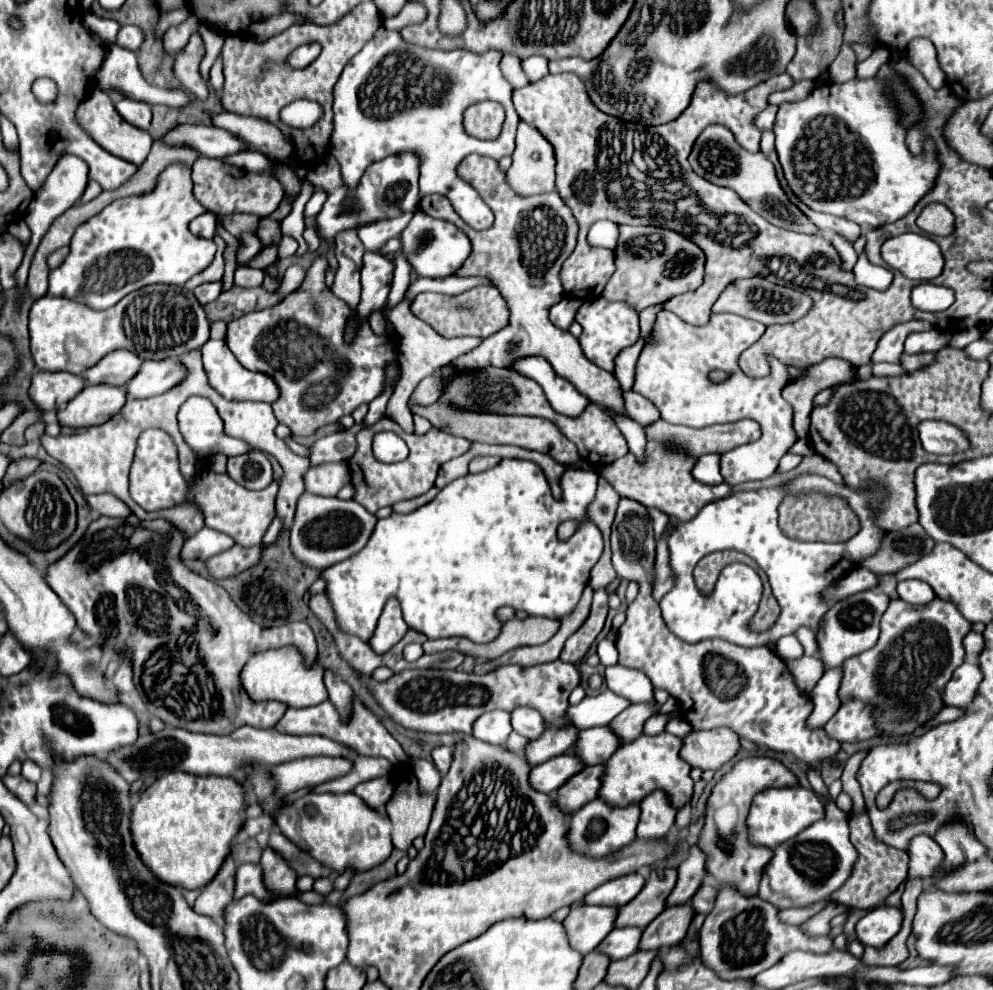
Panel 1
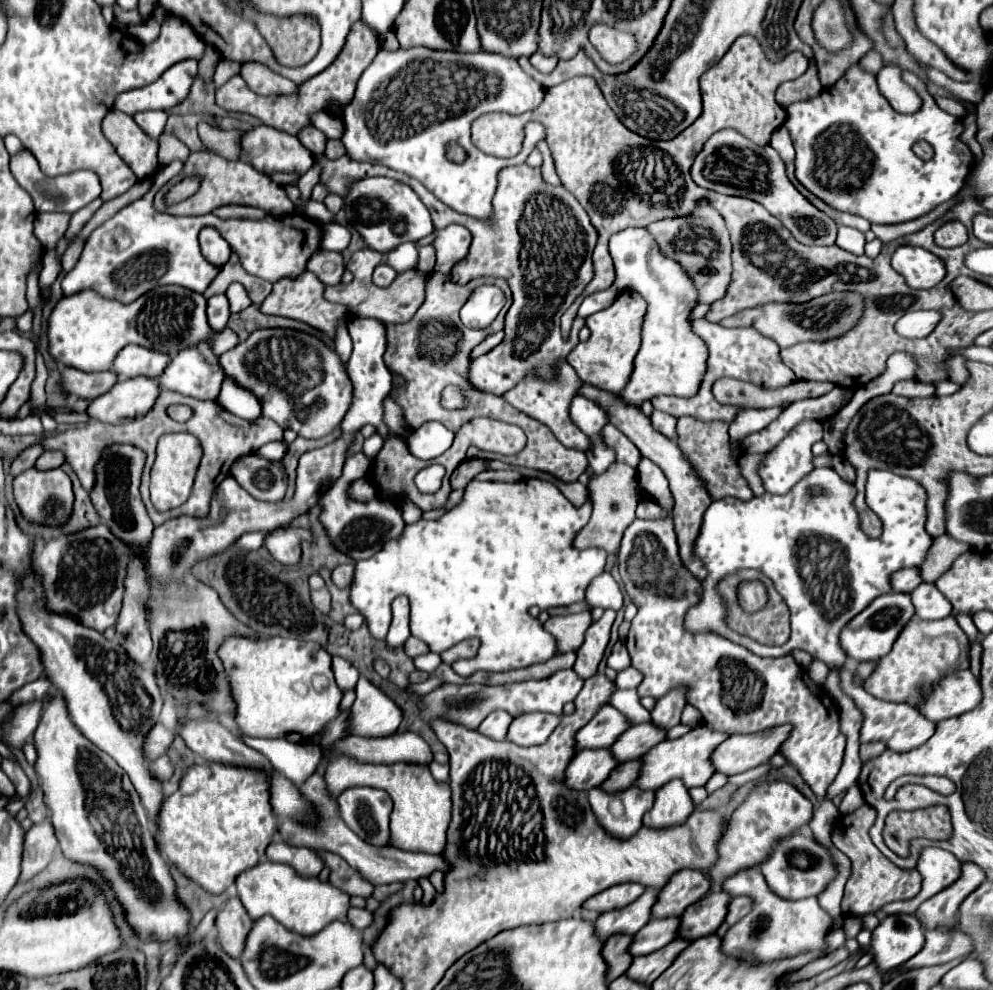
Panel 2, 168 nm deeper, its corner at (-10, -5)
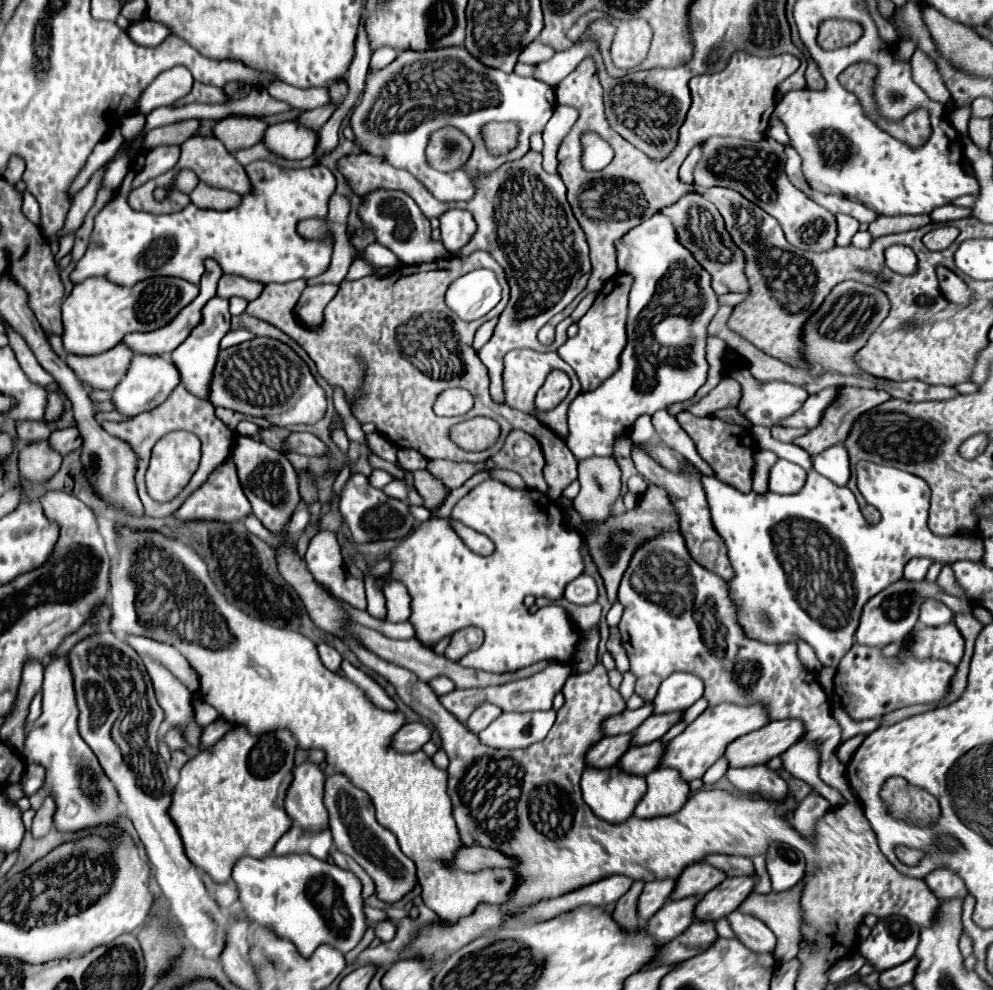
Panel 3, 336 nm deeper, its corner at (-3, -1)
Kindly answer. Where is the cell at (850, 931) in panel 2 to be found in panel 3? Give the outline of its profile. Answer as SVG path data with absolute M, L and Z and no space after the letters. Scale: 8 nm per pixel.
M937 869L935 873L927 875L925 883L929 885L929 889L941 901L951 901L951 899L963 899L963 897L967 897L965 883L955 873L951 873L949 869Z

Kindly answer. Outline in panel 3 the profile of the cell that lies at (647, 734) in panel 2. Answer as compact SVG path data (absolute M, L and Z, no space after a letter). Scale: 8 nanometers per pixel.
M673 711L673 713L663 713L663 715L651 715L635 733L635 745L645 745L651 741L661 739L675 723L679 723L683 717L683 711Z

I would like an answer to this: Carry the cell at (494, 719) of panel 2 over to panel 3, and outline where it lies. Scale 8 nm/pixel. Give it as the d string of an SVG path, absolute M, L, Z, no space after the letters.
M483 703L483 705L479 705L473 713L471 713L471 717L469 717L469 721L467 721L467 729L469 731L473 731L473 733L479 733L479 729L485 729L495 717L499 717L501 715L501 709L497 707L497 705L491 705L491 703Z

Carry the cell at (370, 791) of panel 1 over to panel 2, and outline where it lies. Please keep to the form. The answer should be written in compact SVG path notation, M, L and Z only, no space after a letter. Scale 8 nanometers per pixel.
M350 787L338 797L340 817L368 843L388 845L392 799L376 787Z

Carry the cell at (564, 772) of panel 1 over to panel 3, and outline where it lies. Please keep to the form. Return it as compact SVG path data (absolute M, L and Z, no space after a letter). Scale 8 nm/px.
M631 733L627 735L615 735L615 737L605 737L597 745L593 745L587 753L587 765L595 767L607 767L607 765L617 765L623 753L631 747Z

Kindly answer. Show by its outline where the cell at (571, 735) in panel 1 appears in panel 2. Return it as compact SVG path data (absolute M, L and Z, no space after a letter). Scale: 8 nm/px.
M604 705L584 727L576 731L576 751L610 747L614 743L614 737L618 737L618 733L626 729L626 719L612 705Z

